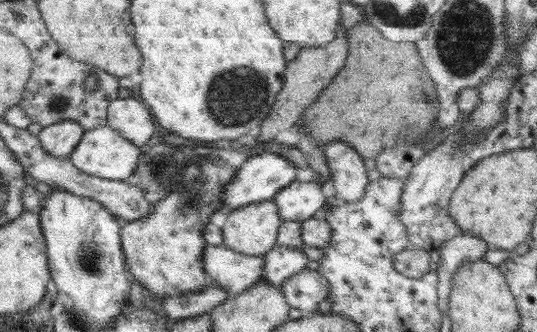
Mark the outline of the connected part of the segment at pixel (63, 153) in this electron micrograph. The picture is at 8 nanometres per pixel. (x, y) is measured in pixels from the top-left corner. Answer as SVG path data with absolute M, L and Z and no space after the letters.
M62 121L42 128L38 136L47 152L61 158L69 156L77 148L86 132L77 122Z

